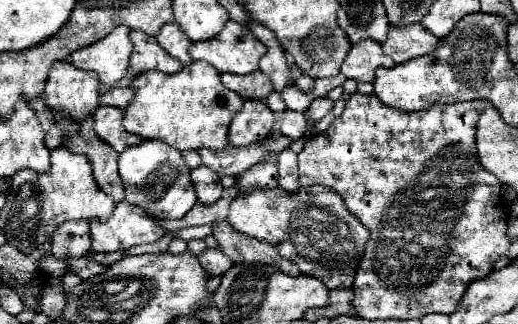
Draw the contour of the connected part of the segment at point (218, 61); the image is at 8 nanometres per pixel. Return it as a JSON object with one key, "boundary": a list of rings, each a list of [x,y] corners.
{"boundary":[[[229,21],[217,37],[201,41],[201,43],[191,43],[189,55],[191,55],[193,61],[199,61],[199,59],[207,61],[219,73],[229,71],[229,73],[247,75],[247,73],[253,73],[253,71],[259,69],[259,39],[249,29],[245,29],[243,25]]]}

